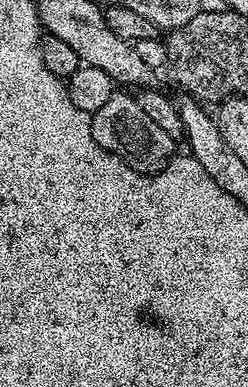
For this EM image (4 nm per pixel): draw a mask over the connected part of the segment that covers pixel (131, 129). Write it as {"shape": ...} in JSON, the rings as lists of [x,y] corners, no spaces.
{"shape":[[[113,92],[110,100],[106,100],[106,104],[102,104],[102,108],[98,108],[98,112],[94,112],[90,117],[94,140],[98,140],[98,144],[106,148],[106,152],[120,158],[127,166],[141,174],[160,173],[164,165],[174,157],[173,140],[146,116],[138,98],[132,94],[130,96]]]}

